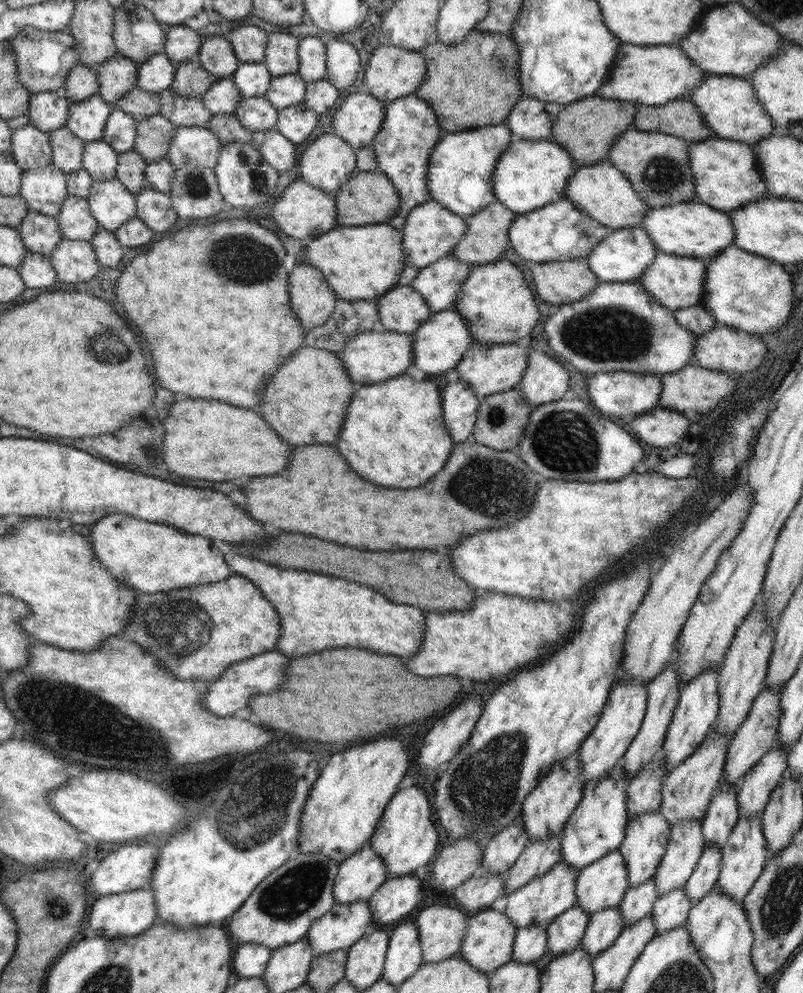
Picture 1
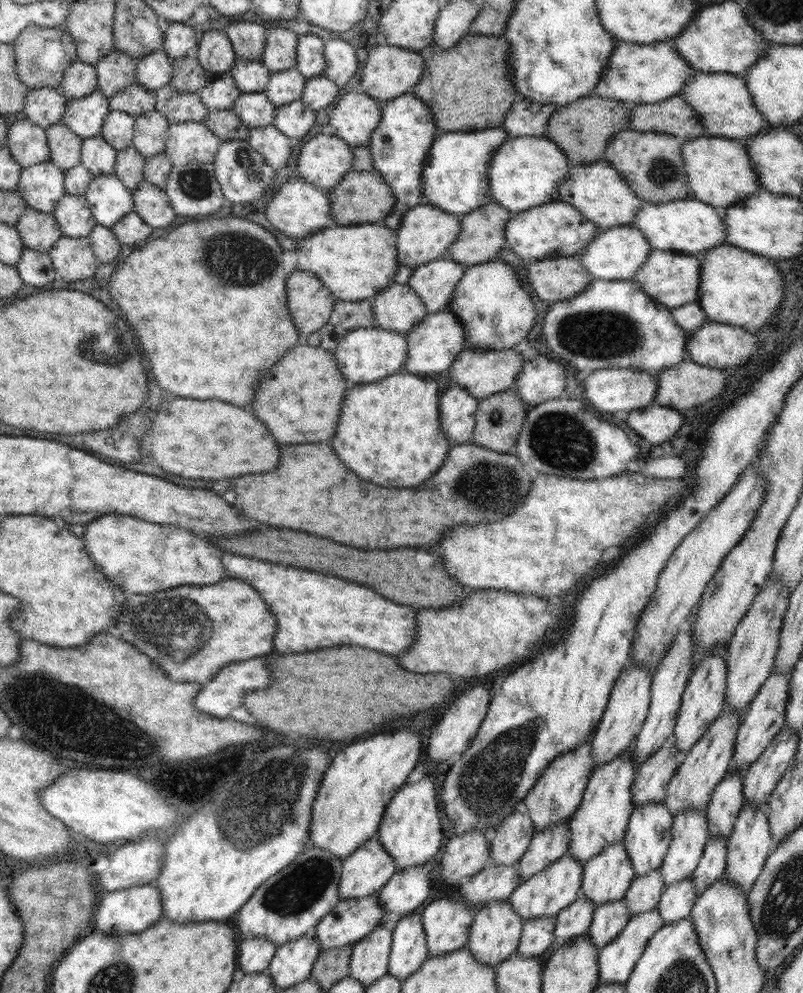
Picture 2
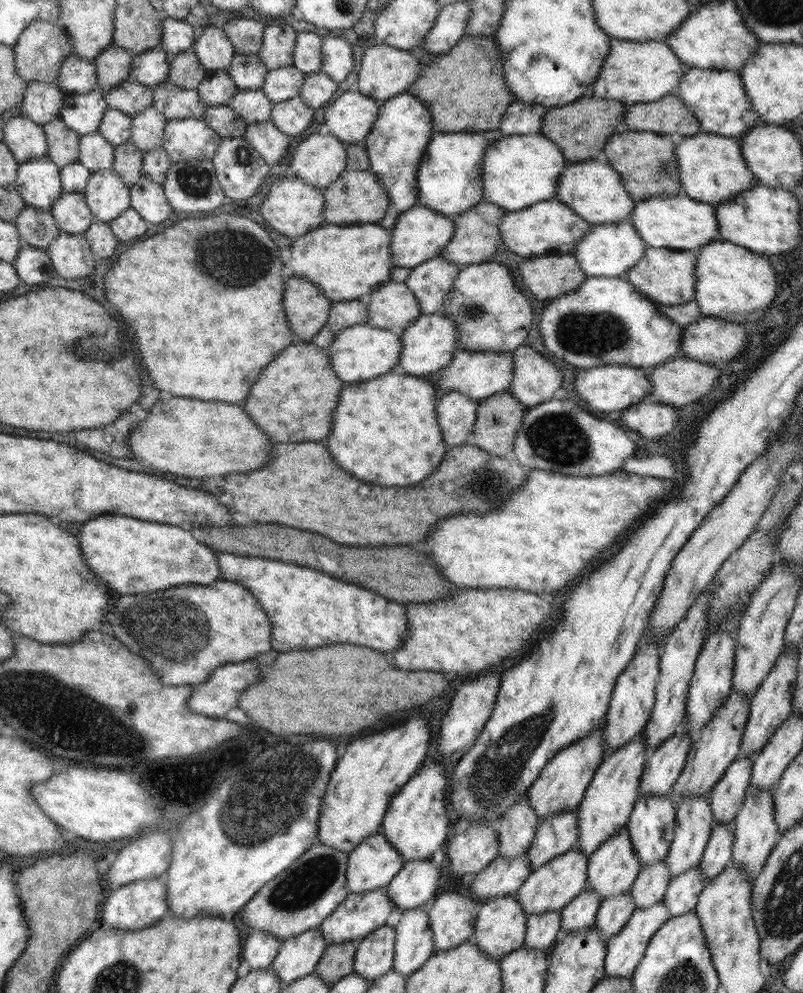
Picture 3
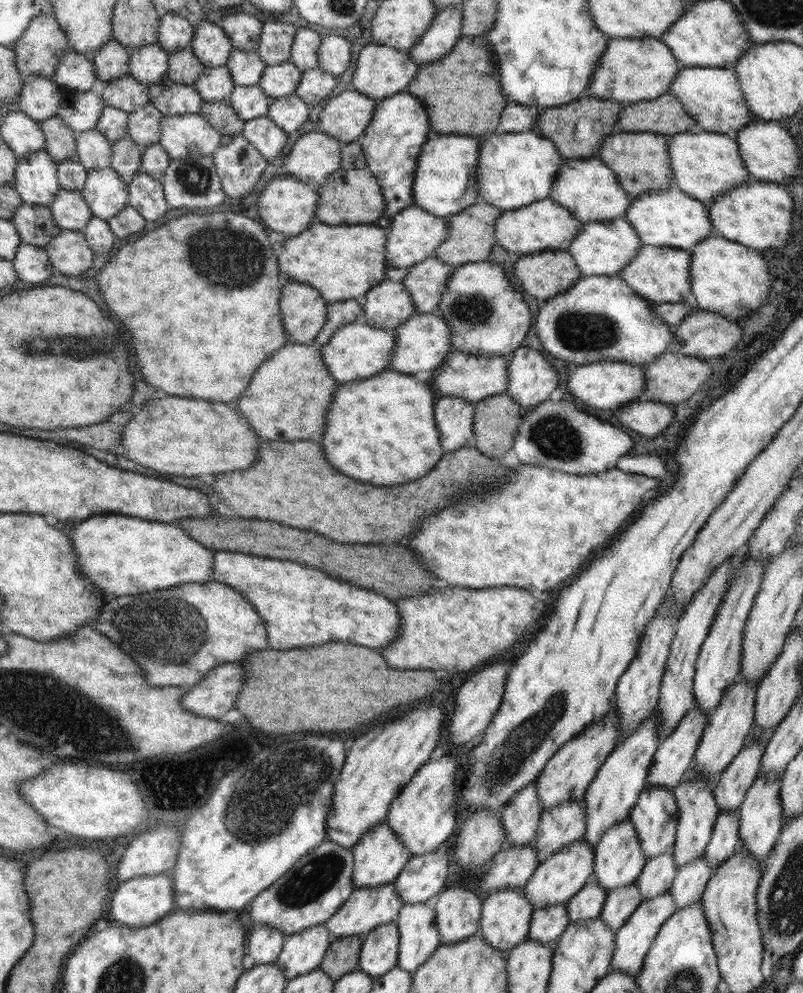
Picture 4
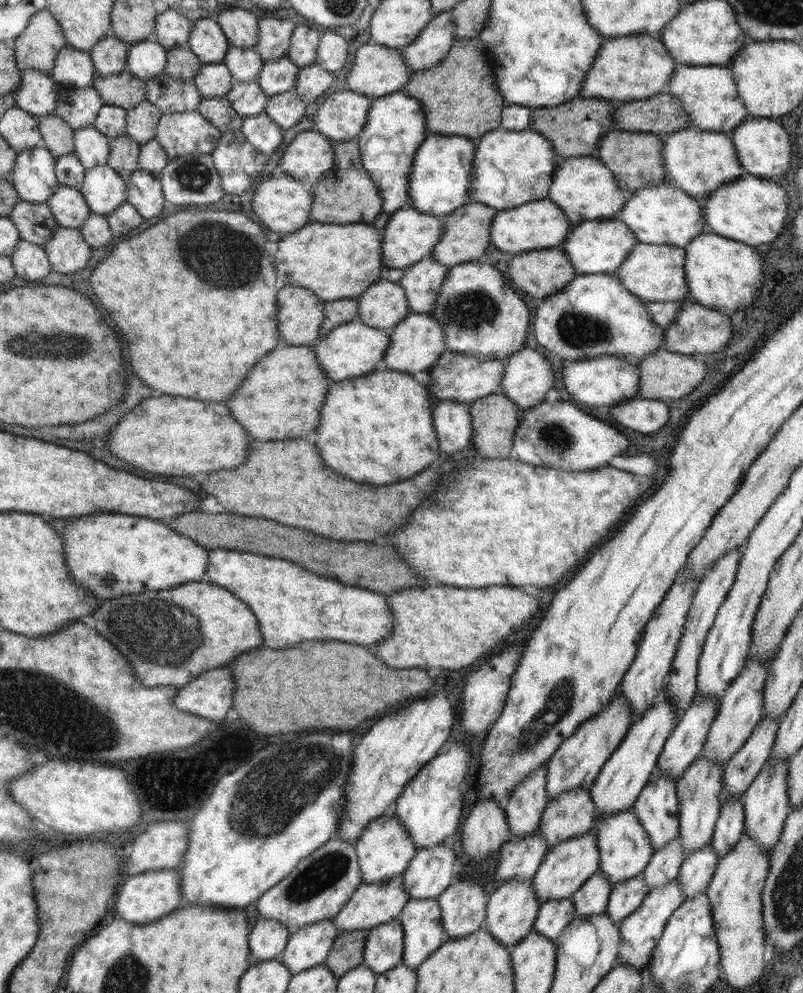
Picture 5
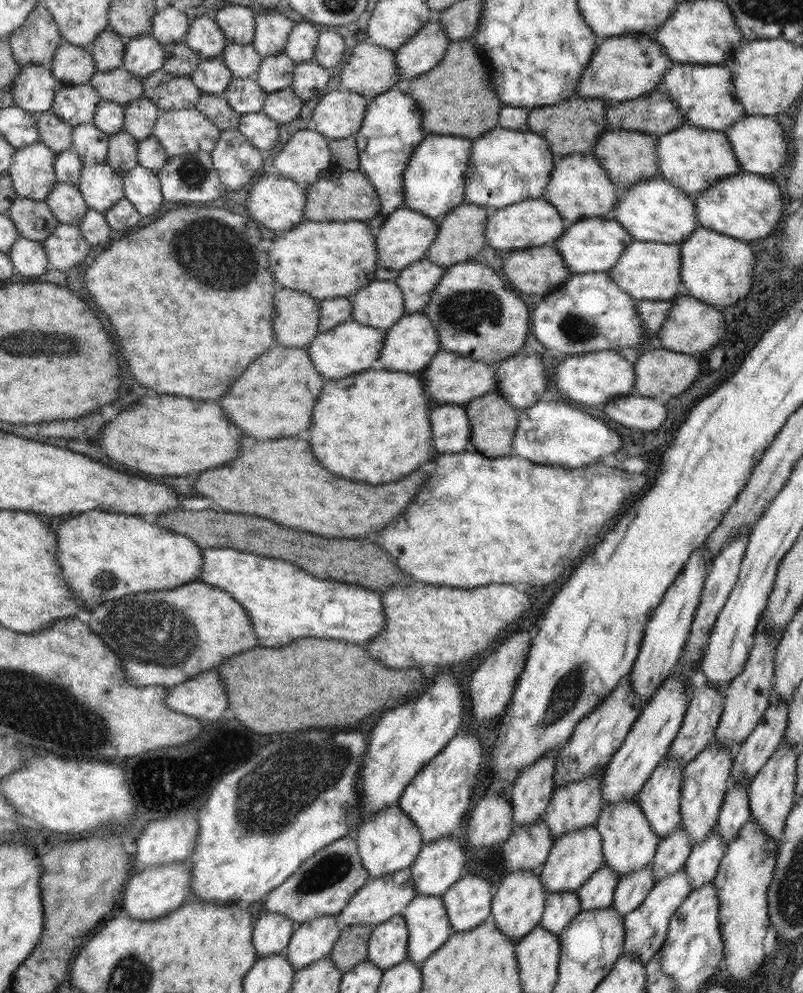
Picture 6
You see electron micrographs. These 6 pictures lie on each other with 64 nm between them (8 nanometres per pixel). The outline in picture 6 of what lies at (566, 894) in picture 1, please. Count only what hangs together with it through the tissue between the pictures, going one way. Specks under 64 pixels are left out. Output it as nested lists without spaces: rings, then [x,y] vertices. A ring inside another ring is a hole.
[[[595,826],[573,830],[553,840],[550,854],[539,869],[541,883],[548,894],[577,891],[604,864],[601,834]]]

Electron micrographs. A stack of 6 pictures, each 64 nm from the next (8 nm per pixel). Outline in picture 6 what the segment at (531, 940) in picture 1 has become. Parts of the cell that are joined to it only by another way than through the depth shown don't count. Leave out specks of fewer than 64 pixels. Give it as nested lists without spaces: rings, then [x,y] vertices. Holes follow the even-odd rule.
[[[576,891],[549,893],[545,898],[544,914],[542,914],[540,926],[559,936],[581,911]]]

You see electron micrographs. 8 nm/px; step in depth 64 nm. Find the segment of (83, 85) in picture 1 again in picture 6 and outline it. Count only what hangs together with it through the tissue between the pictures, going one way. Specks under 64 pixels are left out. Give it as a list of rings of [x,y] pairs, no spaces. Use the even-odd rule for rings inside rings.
[[[63,41],[56,49],[50,71],[63,85],[76,85],[89,84],[96,70],[89,49]]]

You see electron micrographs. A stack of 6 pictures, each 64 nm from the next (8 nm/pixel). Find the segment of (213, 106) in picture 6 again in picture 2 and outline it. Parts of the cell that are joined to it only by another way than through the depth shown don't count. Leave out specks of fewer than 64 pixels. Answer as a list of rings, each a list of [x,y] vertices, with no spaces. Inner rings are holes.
[[[232,110],[207,111],[204,124],[223,142],[244,140],[249,137],[249,128]]]

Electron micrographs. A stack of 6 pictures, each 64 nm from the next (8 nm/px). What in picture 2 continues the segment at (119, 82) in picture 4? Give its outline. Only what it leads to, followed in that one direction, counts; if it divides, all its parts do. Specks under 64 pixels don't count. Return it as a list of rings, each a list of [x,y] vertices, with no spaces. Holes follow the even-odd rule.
[[[132,82],[108,100],[111,110],[127,113],[136,119],[155,110],[156,95],[154,90]]]

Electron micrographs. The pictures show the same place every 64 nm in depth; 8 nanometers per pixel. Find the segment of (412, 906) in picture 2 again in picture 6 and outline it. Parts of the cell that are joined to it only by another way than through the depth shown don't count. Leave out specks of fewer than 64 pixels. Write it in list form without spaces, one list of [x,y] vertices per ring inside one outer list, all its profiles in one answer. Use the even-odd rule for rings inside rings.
[[[453,835],[424,844],[416,860],[409,866],[417,895],[443,895],[462,874],[469,855]]]

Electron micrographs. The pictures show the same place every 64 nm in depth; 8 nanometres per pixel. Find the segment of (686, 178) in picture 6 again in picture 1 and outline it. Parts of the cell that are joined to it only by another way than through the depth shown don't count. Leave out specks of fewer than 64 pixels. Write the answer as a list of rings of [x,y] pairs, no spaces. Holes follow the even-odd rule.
[[[714,136],[689,143],[687,151],[695,186],[695,200],[728,214],[767,195],[766,181],[751,145]]]

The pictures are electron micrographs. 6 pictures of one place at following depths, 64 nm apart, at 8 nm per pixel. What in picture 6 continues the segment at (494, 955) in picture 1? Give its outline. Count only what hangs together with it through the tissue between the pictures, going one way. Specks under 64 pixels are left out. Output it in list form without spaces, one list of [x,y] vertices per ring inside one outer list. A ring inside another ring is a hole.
[[[539,870],[510,872],[500,883],[498,891],[492,897],[491,921],[511,940],[519,941],[526,936],[536,925],[540,925],[544,914],[547,890],[541,883]]]

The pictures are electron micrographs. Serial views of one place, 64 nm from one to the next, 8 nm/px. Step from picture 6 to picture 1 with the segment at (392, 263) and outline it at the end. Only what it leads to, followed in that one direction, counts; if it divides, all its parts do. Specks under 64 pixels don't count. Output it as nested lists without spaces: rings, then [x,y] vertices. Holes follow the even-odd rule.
[[[435,200],[415,206],[406,219],[403,230],[403,263],[405,266],[424,268],[439,258],[451,256],[455,246],[463,239],[467,226],[463,217],[450,212]]]

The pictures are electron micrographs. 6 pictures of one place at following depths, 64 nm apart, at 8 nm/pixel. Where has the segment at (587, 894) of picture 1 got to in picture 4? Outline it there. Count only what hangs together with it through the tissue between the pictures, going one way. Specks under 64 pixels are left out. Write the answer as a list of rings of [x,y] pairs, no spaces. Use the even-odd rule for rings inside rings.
[[[630,816],[610,827],[600,837],[600,841],[596,843],[594,853],[596,853],[596,856],[594,856],[595,863],[593,864],[594,870],[590,877],[604,890],[608,891],[622,888],[635,882],[643,871],[642,868],[647,863],[646,855],[642,851],[640,839],[637,838],[636,829],[632,825]]]

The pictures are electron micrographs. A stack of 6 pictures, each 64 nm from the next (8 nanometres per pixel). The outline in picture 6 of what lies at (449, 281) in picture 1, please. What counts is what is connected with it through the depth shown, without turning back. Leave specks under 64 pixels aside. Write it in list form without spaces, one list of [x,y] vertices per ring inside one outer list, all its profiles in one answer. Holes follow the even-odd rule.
[[[426,258],[400,271],[395,283],[403,292],[406,313],[422,313],[444,273],[445,268]]]

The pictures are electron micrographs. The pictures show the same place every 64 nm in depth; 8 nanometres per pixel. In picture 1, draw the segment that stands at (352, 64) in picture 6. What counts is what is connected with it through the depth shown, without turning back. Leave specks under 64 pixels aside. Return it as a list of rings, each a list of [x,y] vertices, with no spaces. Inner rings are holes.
[[[379,45],[370,56],[368,67],[364,72],[363,91],[369,92],[384,104],[408,94],[414,95],[424,81],[427,62],[422,52],[411,51],[394,45]]]

